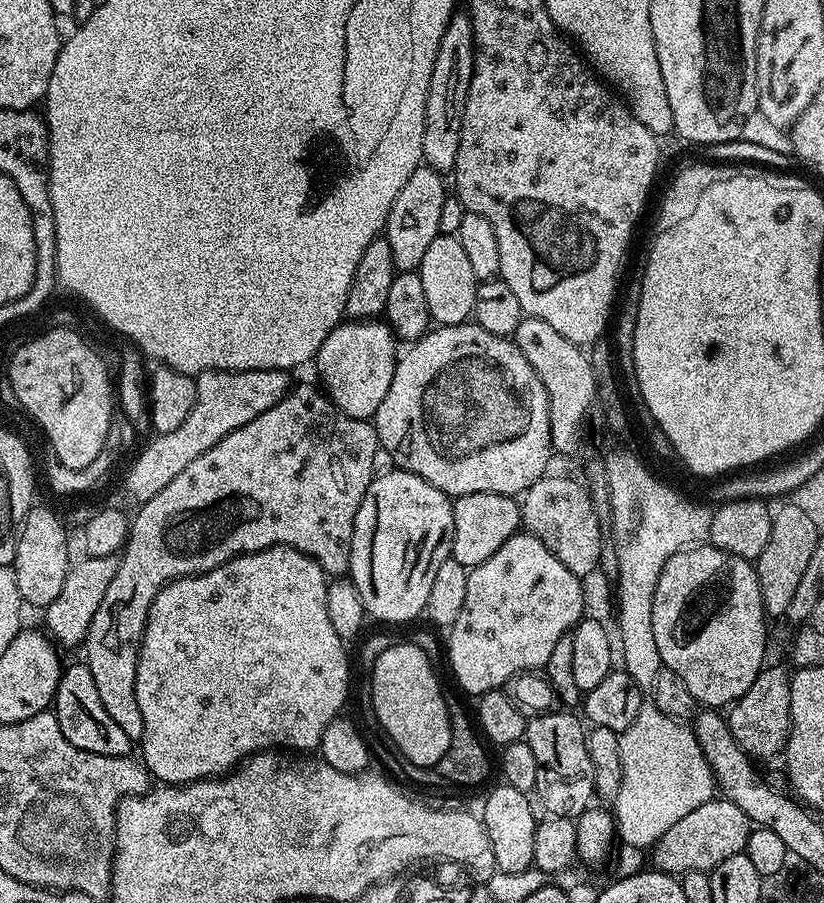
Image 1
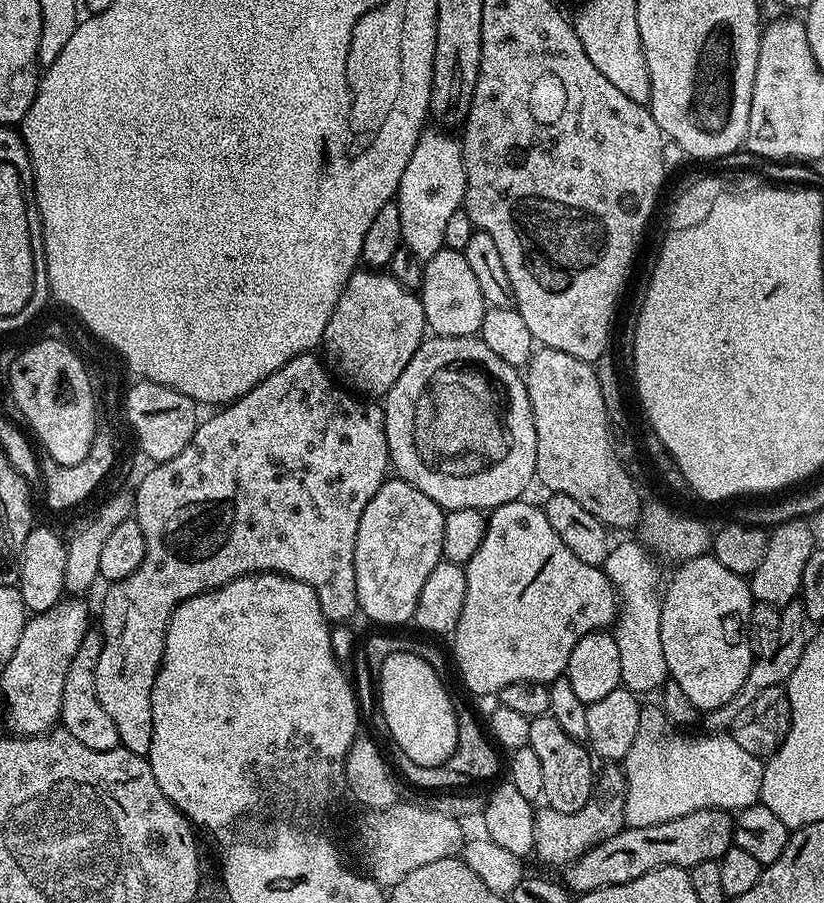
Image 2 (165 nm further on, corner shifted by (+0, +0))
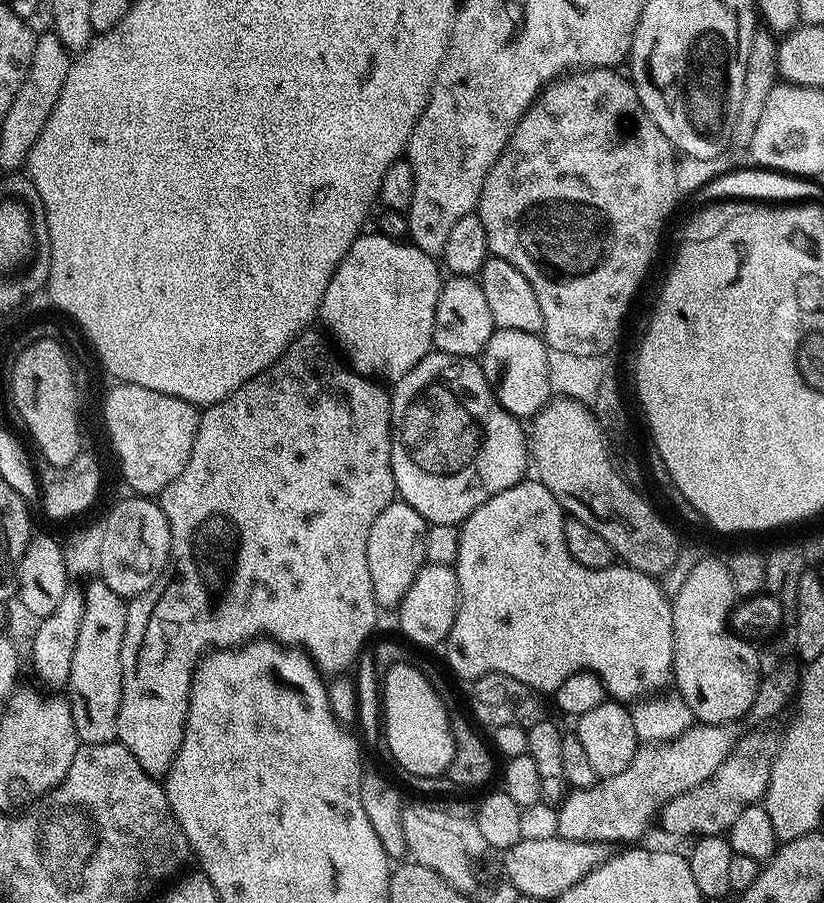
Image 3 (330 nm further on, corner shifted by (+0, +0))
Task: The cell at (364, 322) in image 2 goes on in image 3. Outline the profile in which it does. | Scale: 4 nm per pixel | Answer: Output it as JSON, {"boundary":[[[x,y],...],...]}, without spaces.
{"boundary":[[[361,234],[350,246],[346,258],[338,266],[326,294],[322,294],[319,323],[332,331],[335,347],[348,355],[351,371],[377,382],[395,382],[410,374],[422,358],[433,351],[432,335],[436,329],[434,314],[442,283],[442,268],[433,257],[418,250],[410,242],[392,239],[391,235]]]}

